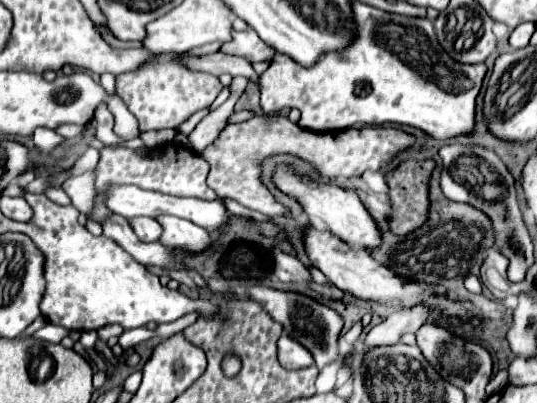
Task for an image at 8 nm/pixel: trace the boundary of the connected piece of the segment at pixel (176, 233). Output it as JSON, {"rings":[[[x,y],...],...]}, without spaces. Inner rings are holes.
{"rings":[[[159,216],[157,222],[163,226],[163,244],[171,250],[181,250],[185,254],[199,254],[211,248],[213,238],[189,220],[175,216]]]}

